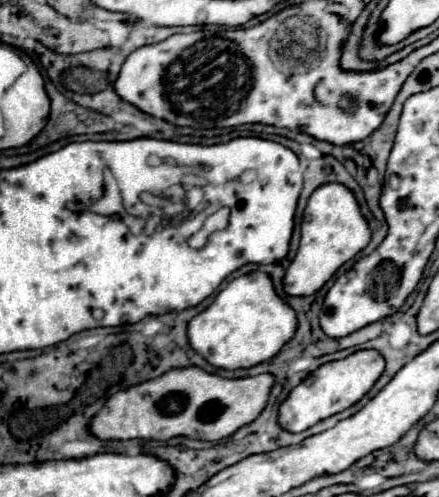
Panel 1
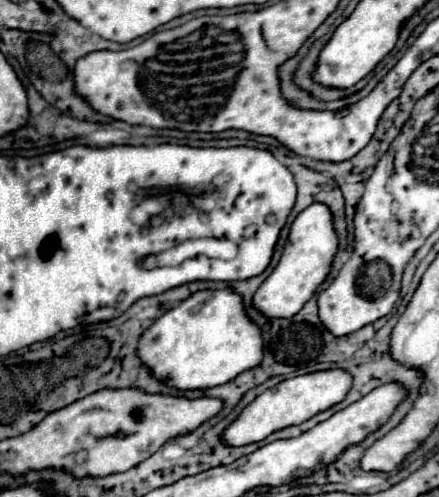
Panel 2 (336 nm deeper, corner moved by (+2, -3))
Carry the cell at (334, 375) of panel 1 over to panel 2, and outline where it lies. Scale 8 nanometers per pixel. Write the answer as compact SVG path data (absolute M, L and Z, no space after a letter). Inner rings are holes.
M342 369L318 371L318 373L308 373L308 375L280 381L276 387L266 389L252 403L248 403L240 411L236 421L232 421L222 431L220 439L224 445L230 445L230 447L240 447L240 445L262 441L274 431L280 431L280 429L290 427L290 425L300 425L306 419L310 419L312 415L326 411L332 405L340 403L346 397L346 393L350 391L350 387L352 387L352 377Z

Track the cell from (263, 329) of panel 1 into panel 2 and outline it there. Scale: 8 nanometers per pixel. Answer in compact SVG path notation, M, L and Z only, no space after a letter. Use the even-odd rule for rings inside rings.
M232 289L198 291L178 307L166 311L140 335L140 363L168 387L208 389L224 385L242 371L260 365L262 337L260 329L248 319L242 297Z

